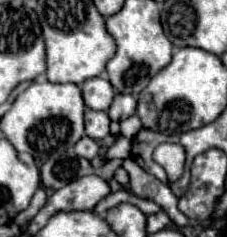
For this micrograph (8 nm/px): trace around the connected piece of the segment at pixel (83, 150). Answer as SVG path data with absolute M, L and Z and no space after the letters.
M83 136L83 138L75 144L75 152L77 152L77 156L83 156L83 158L87 158L87 160L93 160L93 158L99 154L99 144L97 144L93 138Z

